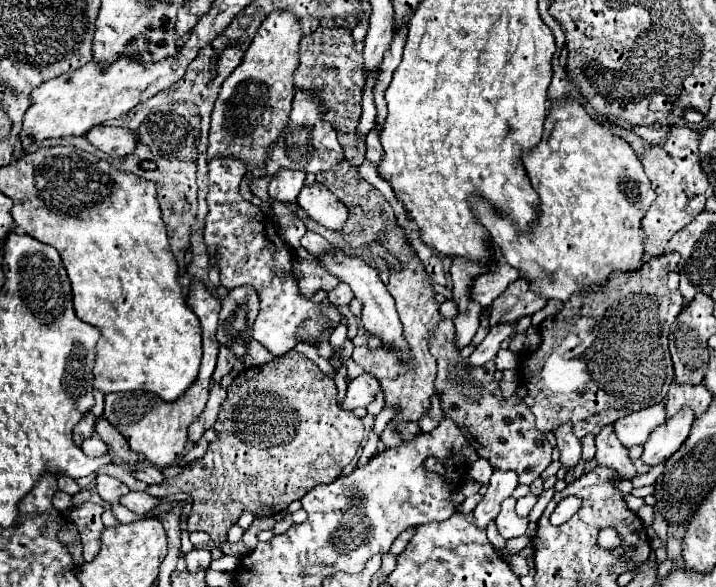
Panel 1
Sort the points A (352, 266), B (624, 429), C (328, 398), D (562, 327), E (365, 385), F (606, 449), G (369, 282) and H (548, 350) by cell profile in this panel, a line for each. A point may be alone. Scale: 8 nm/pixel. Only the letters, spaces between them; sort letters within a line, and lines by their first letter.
A G
B
C
D H
E
F

